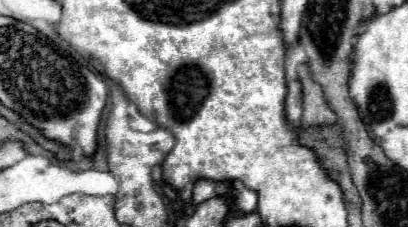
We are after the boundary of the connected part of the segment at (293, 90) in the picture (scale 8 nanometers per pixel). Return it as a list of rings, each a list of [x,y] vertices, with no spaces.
[[[288,82],[288,94],[286,94],[286,102],[284,102],[284,108],[286,108],[286,118],[288,122],[296,122],[302,114],[302,98],[300,98],[300,82]]]

